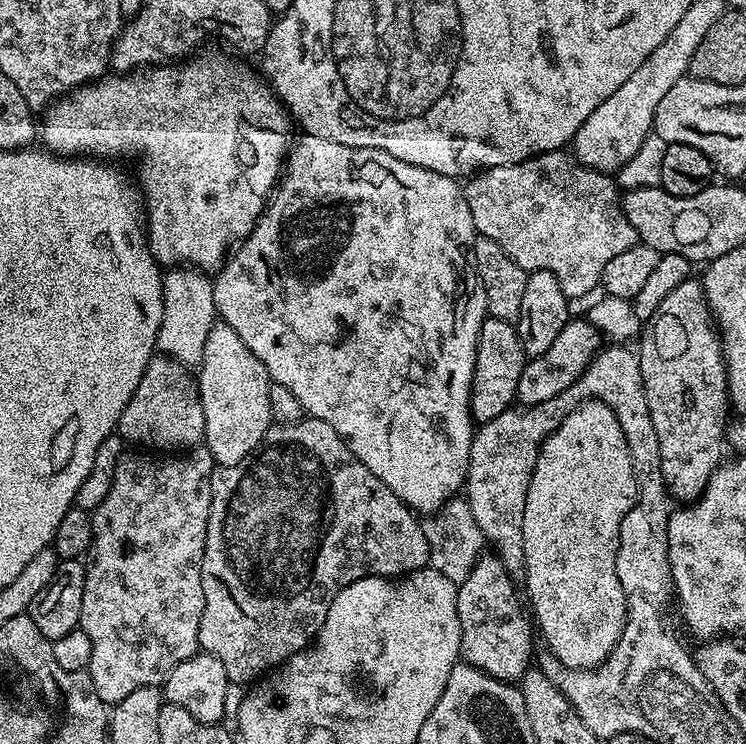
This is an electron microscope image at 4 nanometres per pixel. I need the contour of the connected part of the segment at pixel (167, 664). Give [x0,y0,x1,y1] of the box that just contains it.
[79,446,214,706]

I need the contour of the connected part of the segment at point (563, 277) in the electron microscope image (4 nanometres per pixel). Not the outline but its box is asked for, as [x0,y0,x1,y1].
[463,151,638,298]

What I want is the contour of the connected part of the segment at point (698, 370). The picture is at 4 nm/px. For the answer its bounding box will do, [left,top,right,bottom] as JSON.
[638,278,730,502]

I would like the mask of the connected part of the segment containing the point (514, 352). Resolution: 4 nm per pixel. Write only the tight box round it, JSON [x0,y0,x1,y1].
[470,319,526,425]

